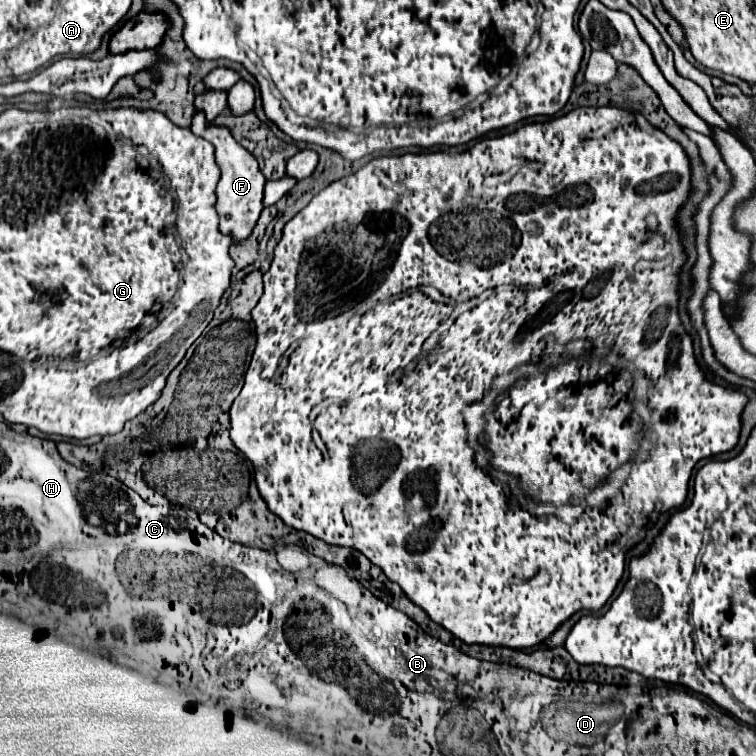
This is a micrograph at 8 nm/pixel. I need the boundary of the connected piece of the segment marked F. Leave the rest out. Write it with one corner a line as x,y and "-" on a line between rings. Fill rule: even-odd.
208,126
202,138
214,144
216,162
222,172
218,188
216,188
216,198
218,198
216,210
220,212
220,232
224,232
226,236
232,236
232,244
240,244
252,234
260,218
260,212
264,210
262,198
264,198
266,178
260,174
256,158
248,150
244,150
236,140
232,140
232,134
228,132
228,128

